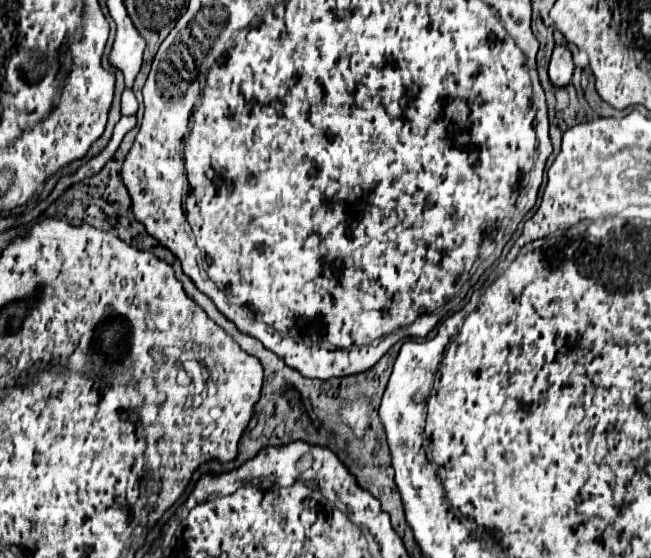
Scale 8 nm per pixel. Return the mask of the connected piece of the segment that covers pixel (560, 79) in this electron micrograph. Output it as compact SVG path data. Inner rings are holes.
M555 47L549 63L549 79L555 87L567 87L573 75L573 61L567 47Z

